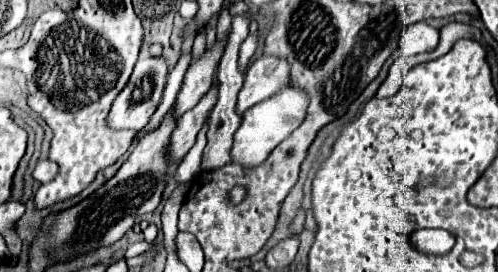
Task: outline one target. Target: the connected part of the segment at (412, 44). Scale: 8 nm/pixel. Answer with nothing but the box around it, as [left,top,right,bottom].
[400,24,438,56]

